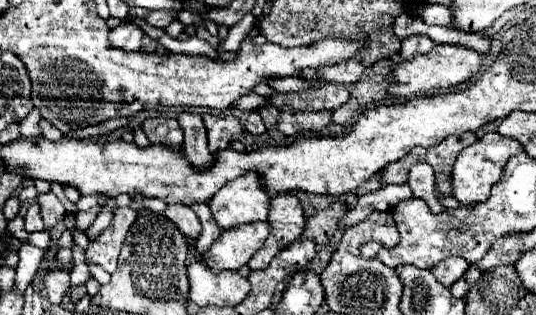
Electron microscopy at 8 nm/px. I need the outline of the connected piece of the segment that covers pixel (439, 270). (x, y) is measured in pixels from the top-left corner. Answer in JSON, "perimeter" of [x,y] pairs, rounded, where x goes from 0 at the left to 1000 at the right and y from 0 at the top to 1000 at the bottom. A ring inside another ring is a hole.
{"perimeter":[[[836,816],[832,829],[821,829],[810,854],[806,854],[806,867],[810,867],[810,879],[828,905],[828,911],[840,911],[843,898],[851,898],[869,860],[873,860],[873,835],[869,829],[862,829],[858,816]]]}

